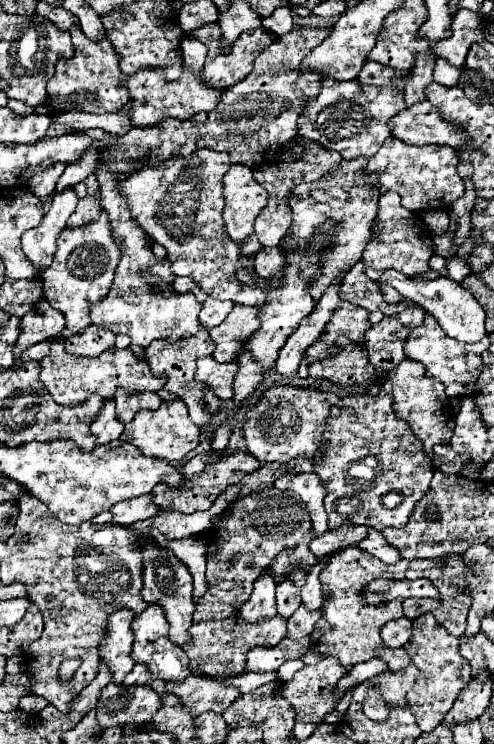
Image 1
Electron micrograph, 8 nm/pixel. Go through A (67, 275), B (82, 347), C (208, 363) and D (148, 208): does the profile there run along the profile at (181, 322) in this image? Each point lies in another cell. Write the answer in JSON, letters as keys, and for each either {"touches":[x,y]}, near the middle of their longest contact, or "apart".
{"A":{"touches":[115,267]},"B":{"touches":[105,328]},"C":"apart","D":{"touches":[133,216]}}

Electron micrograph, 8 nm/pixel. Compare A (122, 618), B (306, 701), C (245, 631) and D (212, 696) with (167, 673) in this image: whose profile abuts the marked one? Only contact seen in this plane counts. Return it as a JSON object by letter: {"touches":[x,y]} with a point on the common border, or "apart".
{"A":{"touches":[133,639]},"B":"apart","C":{"touches":[188,658]},"D":{"touches":[178,680]}}

